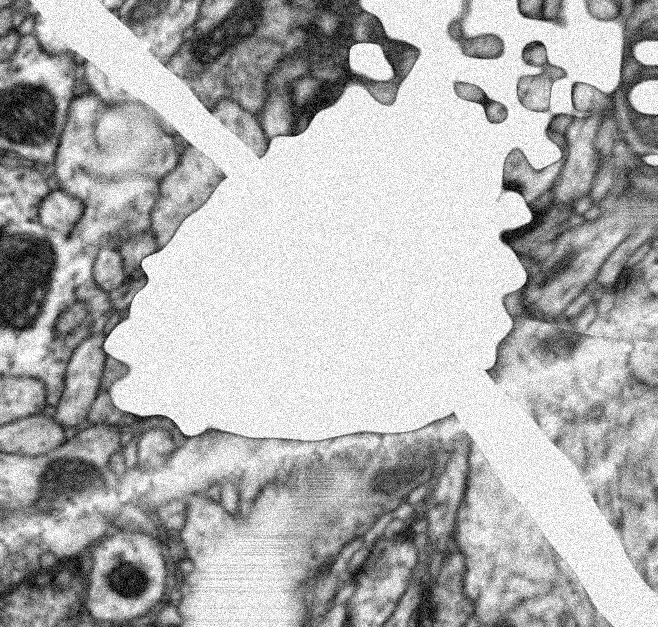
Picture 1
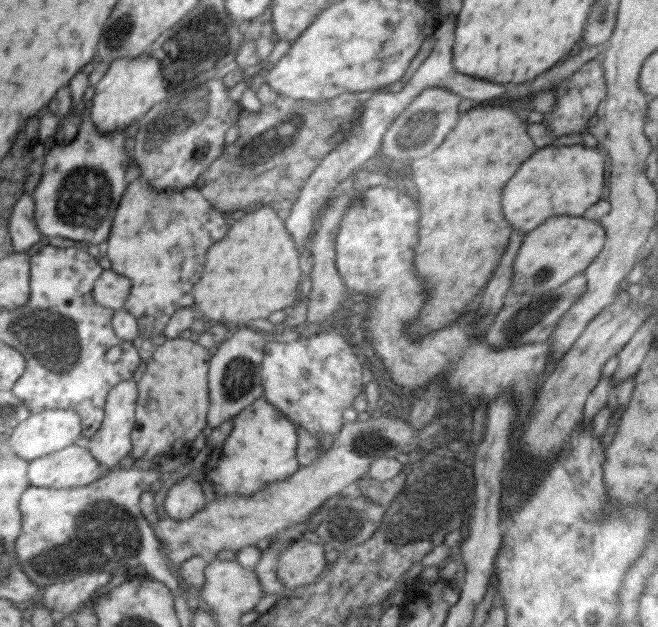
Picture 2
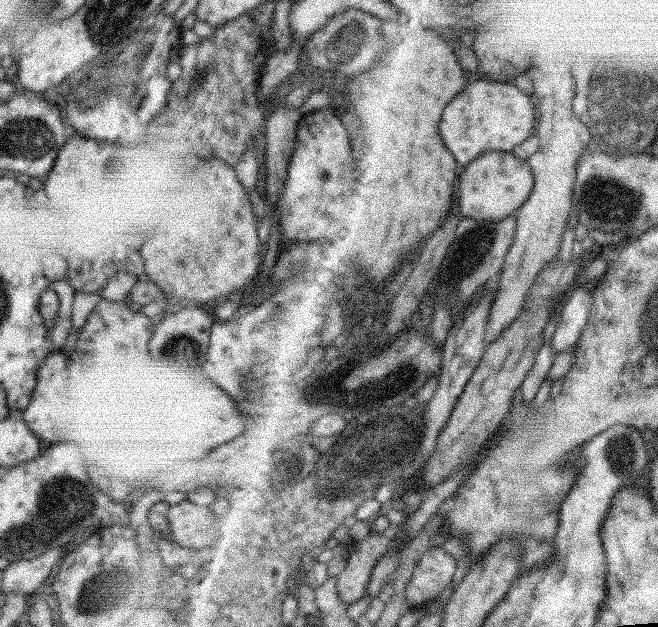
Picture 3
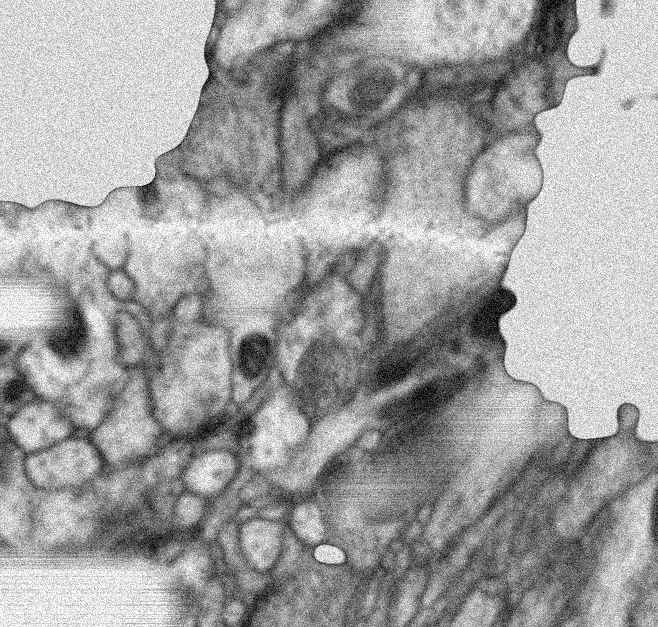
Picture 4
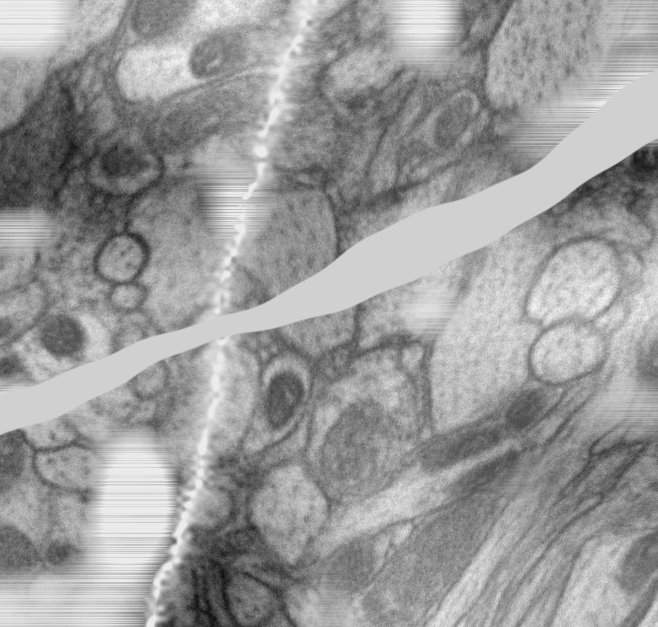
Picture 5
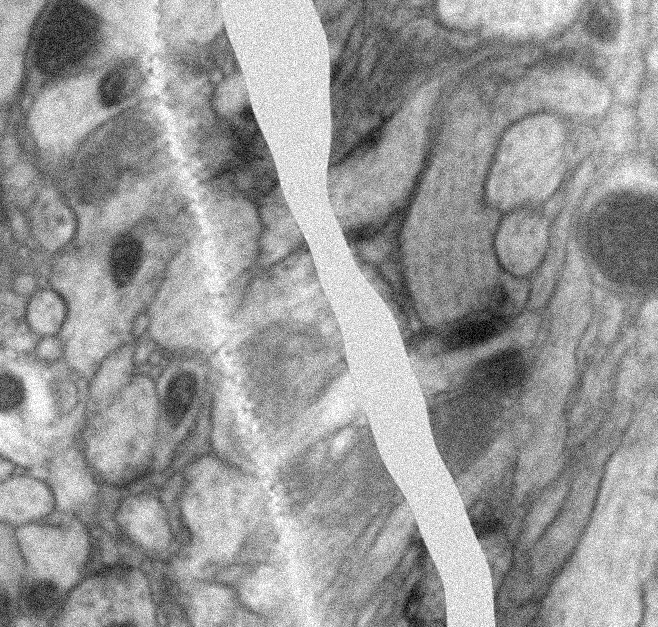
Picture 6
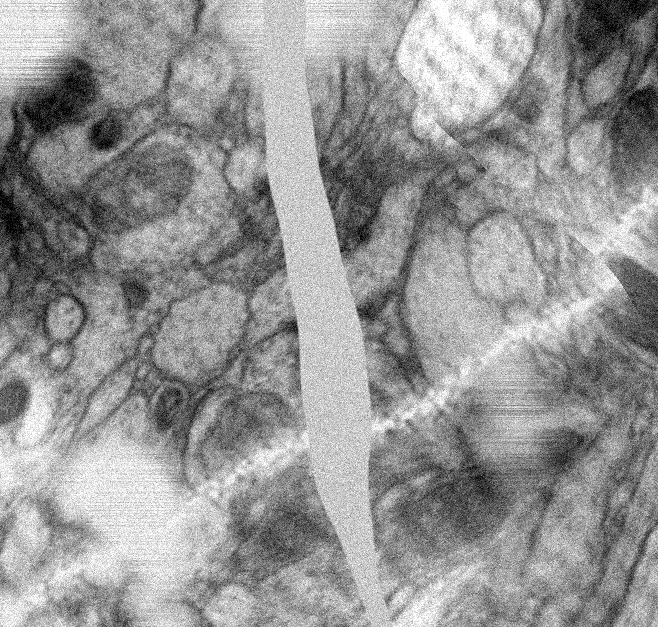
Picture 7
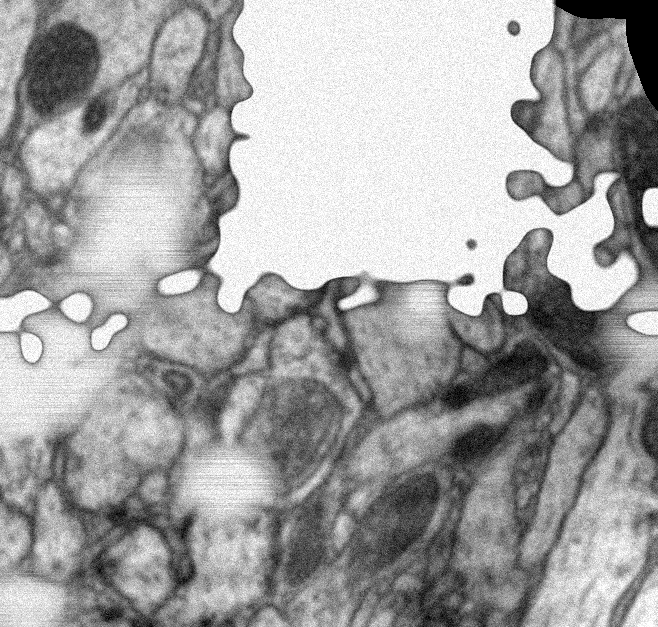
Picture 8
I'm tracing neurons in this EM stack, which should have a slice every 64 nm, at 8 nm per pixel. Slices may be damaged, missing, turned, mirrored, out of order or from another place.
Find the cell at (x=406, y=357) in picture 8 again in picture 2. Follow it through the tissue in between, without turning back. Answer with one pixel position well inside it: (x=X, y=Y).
(x=463, y=178)

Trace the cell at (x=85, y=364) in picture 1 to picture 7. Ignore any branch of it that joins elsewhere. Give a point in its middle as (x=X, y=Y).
(x=26, y=536)

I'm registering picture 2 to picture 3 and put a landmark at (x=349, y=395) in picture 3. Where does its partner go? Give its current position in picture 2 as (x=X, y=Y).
(x=405, y=441)

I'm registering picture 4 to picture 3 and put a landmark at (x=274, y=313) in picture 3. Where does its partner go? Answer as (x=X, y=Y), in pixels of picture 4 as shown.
(x=321, y=309)

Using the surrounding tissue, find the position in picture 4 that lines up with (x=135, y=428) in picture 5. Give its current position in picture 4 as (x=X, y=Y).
(x=129, y=402)

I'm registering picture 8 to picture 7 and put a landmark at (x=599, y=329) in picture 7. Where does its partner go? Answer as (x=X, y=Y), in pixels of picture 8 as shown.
(x=530, y=332)

